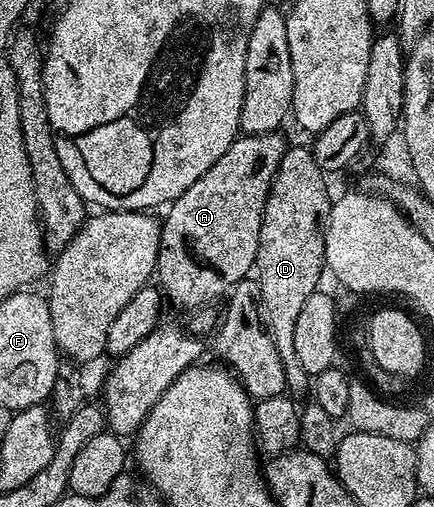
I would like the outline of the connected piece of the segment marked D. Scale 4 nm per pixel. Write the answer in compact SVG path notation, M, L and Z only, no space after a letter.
M300 145L285 148L282 163L278 163L278 171L270 183L270 191L266 199L266 207L262 215L262 227L258 239L258 255L254 266L255 276L262 291L262 311L264 322L268 324L270 335L274 339L274 347L278 347L278 355L286 371L286 390L293 398L307 398L310 393L310 375L298 363L294 355L294 323L298 323L298 315L310 299L320 288L320 276L325 276L324 264L324 227L328 224L328 211L332 208L333 198L328 197L326 174L318 167L311 148Z

